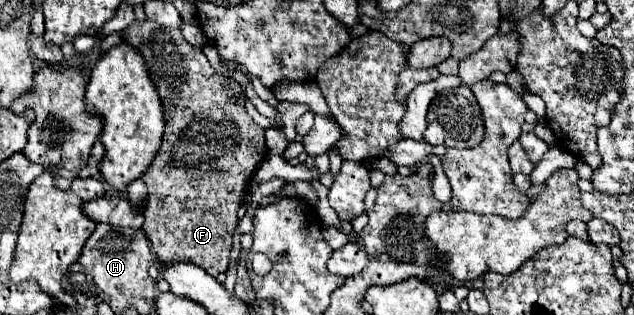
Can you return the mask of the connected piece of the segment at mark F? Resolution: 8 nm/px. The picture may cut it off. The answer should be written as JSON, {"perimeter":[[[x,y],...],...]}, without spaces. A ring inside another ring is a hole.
{"perimeter":[[[133,21],[127,27],[125,41],[139,49],[145,57],[149,73],[159,89],[159,97],[165,113],[165,135],[159,153],[155,155],[151,167],[141,177],[149,189],[145,215],[145,233],[151,241],[151,247],[157,259],[163,265],[175,265],[179,261],[191,261],[205,269],[209,275],[217,277],[227,271],[229,251],[233,241],[233,229],[237,225],[237,211],[241,201],[249,191],[249,181],[255,175],[257,167],[265,159],[265,135],[263,127],[253,123],[243,105],[241,87],[219,75],[207,61],[201,49],[195,49],[189,41],[183,39],[181,31],[165,31],[157,23]],[[237,95],[239,101],[231,101],[229,97]]]}

